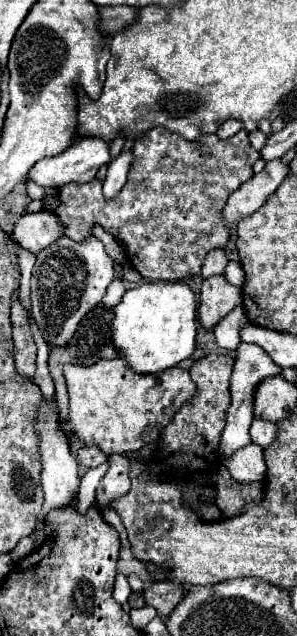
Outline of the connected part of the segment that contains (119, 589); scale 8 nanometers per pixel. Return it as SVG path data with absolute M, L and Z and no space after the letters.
M117 574L115 576L115 584L113 584L113 598L119 602L119 604L125 604L127 598L131 594L131 588L129 588L129 582L123 574Z

